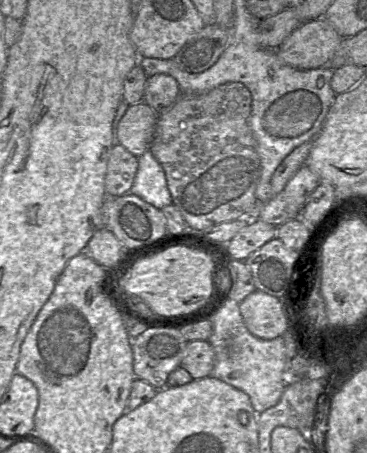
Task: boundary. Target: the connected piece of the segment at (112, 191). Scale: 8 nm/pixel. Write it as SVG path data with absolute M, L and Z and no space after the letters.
M120 143L113 145L105 176L105 190L108 196L120 197L130 192L138 170L138 157Z

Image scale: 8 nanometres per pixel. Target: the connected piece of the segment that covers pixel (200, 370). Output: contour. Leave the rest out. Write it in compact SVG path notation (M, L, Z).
M208 340L189 341L181 367L195 380L210 376L214 367L214 349L210 342Z

